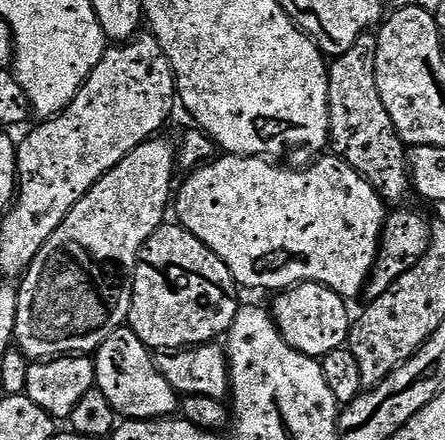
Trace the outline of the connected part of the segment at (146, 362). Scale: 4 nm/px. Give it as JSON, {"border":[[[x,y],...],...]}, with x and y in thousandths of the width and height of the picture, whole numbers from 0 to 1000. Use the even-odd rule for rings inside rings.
{"border":[[[276,745],[252,755],[207,811],[213,880],[243,900],[243,918],[252,918],[258,943],[283,955],[353,955],[380,950],[402,930],[400,889],[369,864],[355,843],[348,807],[301,761],[299,750]]]}

